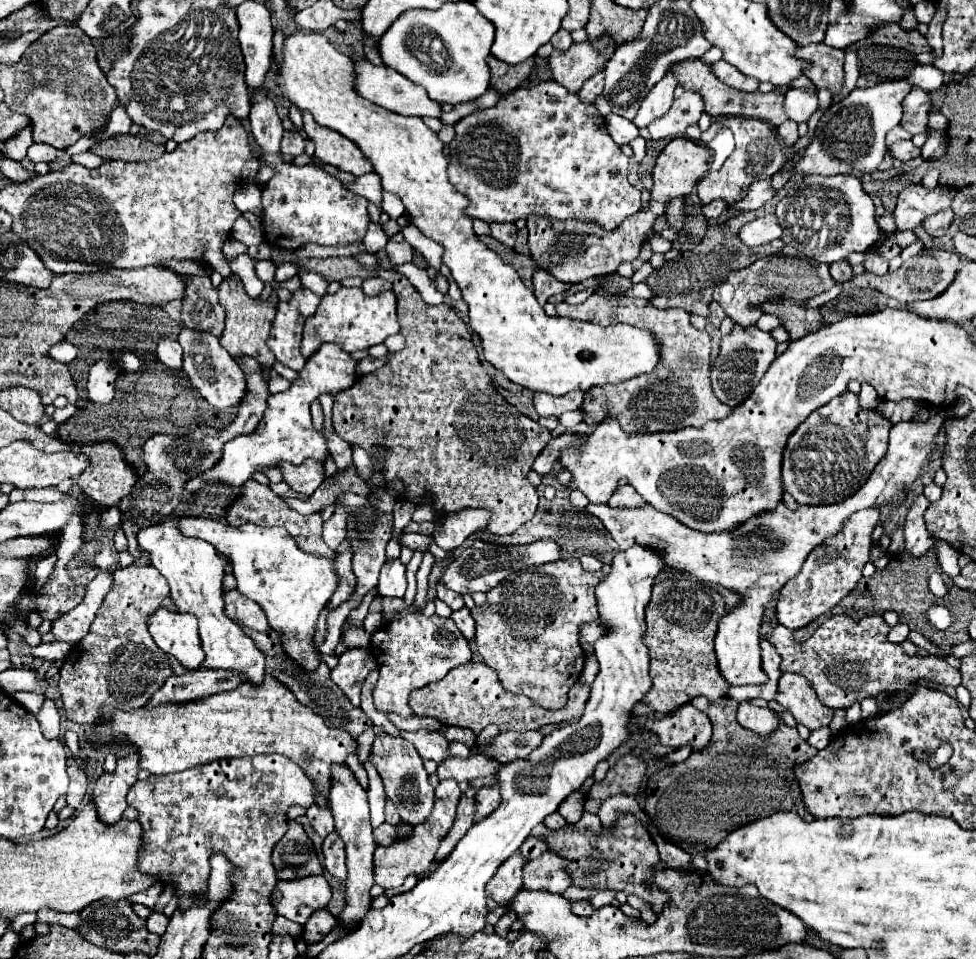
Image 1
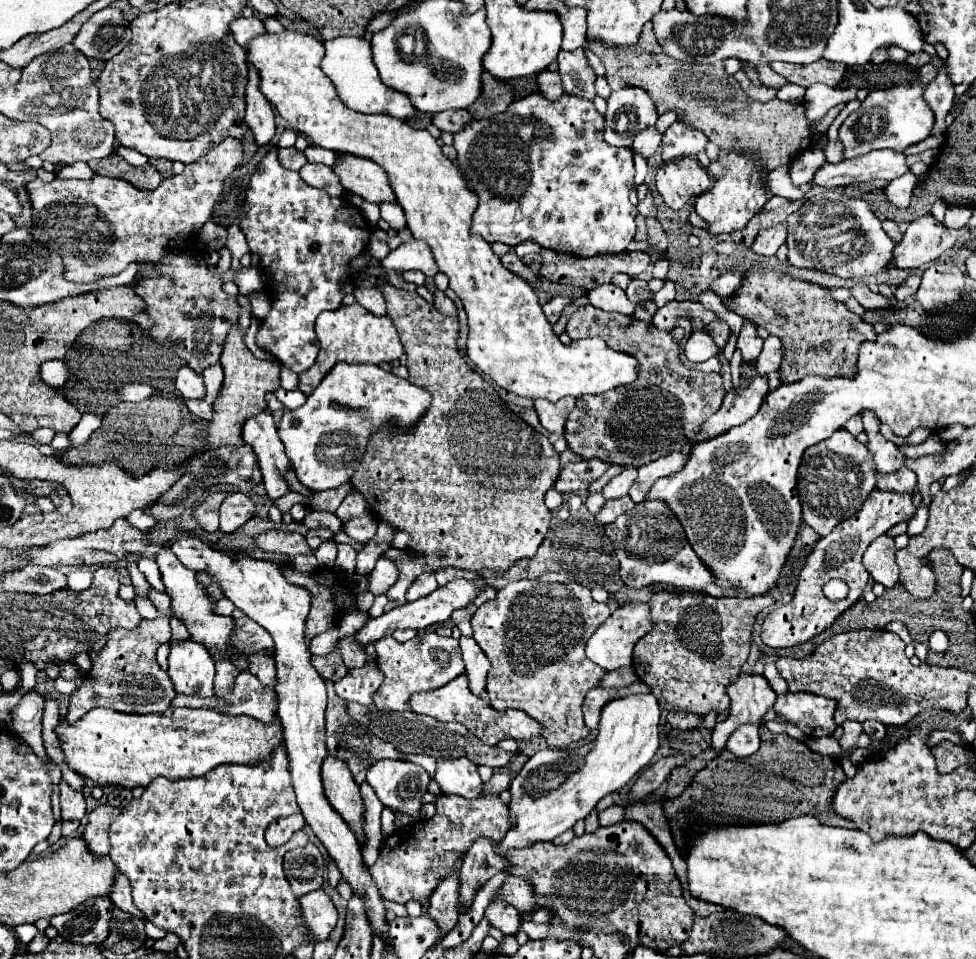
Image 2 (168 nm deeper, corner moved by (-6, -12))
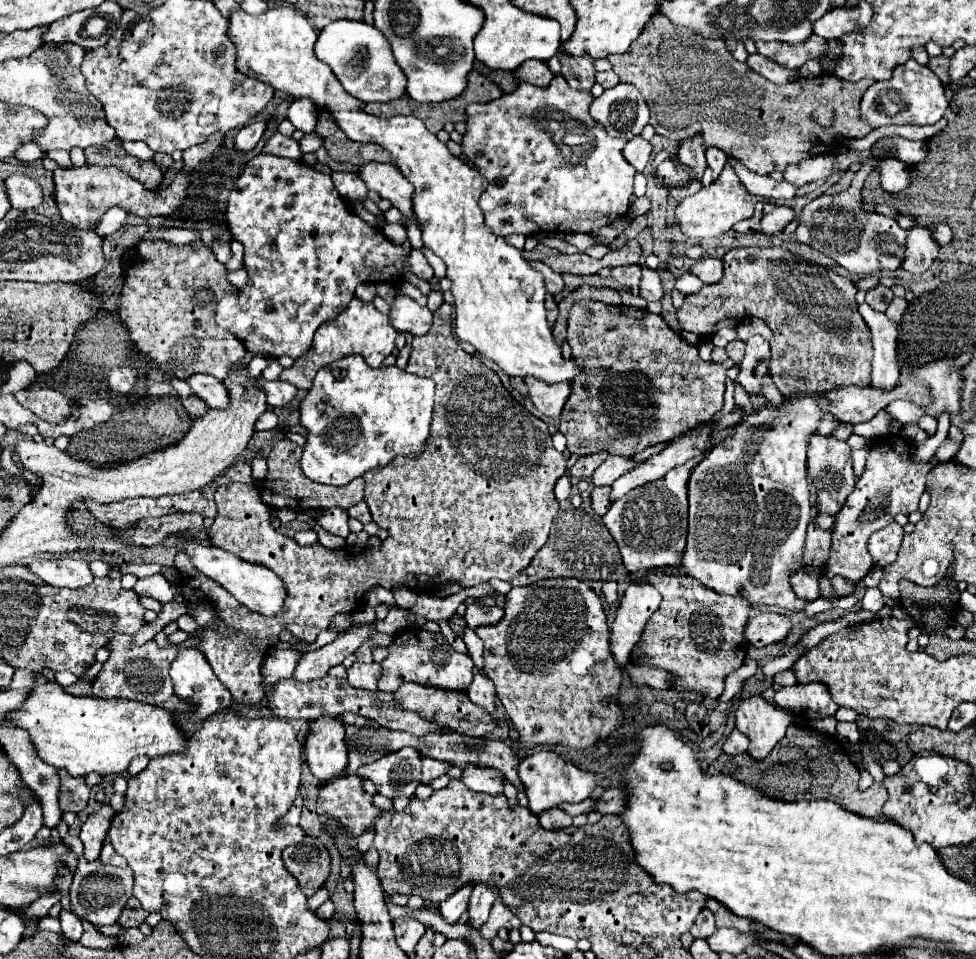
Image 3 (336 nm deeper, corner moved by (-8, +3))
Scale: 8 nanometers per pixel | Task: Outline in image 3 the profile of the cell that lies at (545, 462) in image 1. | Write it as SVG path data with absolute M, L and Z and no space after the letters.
M599 452L599 454L591 454L591 456L583 456L579 458L571 468L569 468L569 476L573 478L589 478L595 468L607 458L609 454L607 452Z

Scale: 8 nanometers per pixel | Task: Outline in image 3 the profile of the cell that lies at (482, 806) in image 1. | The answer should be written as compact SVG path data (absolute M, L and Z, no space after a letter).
M467 884L467 886L459 888L453 896L449 896L447 900L443 900L443 902L439 904L439 910L441 910L445 922L455 924L455 922L461 918L461 914L463 914L463 912L467 910L467 906L469 906L471 892L473 892L473 886Z

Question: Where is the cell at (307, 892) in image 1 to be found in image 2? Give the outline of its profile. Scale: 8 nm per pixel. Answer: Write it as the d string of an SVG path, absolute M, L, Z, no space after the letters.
M319 889L301 897L299 901L303 911L303 921L313 931L315 939L317 941L328 939L337 924L337 909L330 896L323 889Z

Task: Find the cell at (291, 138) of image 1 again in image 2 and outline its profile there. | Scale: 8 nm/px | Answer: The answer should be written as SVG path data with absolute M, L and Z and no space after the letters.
M295 147L277 149L277 157L279 157L281 165L283 165L285 169L291 169L291 171L299 171L299 169L301 169L301 167L307 163L305 155L303 155L301 151L297 151Z

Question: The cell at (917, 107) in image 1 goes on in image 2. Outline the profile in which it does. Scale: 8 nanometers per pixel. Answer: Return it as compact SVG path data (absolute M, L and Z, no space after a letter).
M941 65L941 69L937 71L937 77L925 89L925 101L929 103L929 107L933 107L933 113L935 113L933 135L945 133L945 115L951 111L953 97L955 97L953 87L955 85L949 83L949 73L945 71L945 65Z

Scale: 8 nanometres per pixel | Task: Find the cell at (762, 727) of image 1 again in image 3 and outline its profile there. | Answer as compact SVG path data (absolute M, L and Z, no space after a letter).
M737 728L729 734L729 738L725 740L725 746L723 746L723 752L727 752L727 754L741 754L741 752L747 752L747 748L749 748L749 738L743 734L743 732L739 732Z

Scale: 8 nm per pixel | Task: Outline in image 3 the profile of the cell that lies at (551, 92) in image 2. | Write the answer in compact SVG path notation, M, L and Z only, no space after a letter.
M527 60L523 66L519 66L515 70L515 76L521 82L529 82L535 86L549 86L551 80L555 78L555 74L549 70L547 62L541 62L541 60Z

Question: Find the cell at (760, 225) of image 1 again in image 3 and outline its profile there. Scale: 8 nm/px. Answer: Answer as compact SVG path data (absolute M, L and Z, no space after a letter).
M777 206L775 210L771 210L769 214L765 214L761 218L761 232L763 234L779 234L783 232L783 228L795 218L795 210L791 206Z

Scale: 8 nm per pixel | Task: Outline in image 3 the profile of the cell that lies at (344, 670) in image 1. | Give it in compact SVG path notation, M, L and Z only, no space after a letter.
M355 662L351 668L347 668L347 680L353 688L377 690L379 676L381 676L381 664L377 662L371 662L371 664Z

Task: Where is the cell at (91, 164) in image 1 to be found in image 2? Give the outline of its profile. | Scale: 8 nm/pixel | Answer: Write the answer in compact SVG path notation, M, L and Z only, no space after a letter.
M73 163L73 165L67 165L63 167L57 177L61 179L91 179L95 173L89 169L87 163Z

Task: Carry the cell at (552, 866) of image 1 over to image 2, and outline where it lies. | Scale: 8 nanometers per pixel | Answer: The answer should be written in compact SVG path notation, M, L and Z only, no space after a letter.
M505 877L505 881L501 883L501 887L497 889L491 901L497 901L497 899L513 905L517 911L531 911L535 907L533 889L521 877Z

